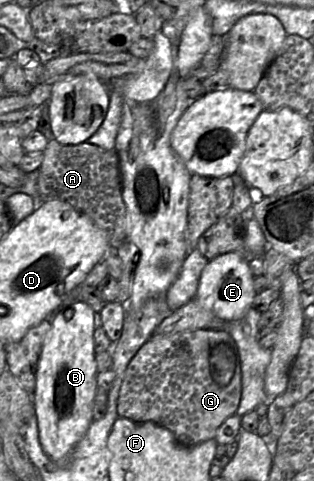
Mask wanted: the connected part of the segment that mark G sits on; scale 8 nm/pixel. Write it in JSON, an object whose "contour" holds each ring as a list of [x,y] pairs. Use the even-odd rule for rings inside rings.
{"contour":[[[194,329],[153,334],[129,362],[119,390],[117,413],[134,422],[154,422],[168,429],[184,446],[213,439],[219,426],[236,414],[242,395],[240,354],[226,330]]]}

